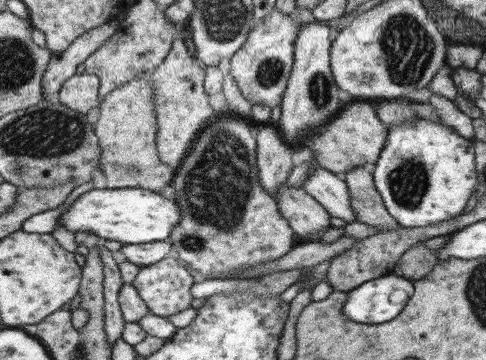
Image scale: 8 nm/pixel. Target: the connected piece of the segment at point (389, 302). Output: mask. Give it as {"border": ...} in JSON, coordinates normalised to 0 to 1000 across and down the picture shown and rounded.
{"border":[[[802,756],[718,806],[706,875],[728,894],[786,903],[823,872],[848,814],[846,781]]]}

